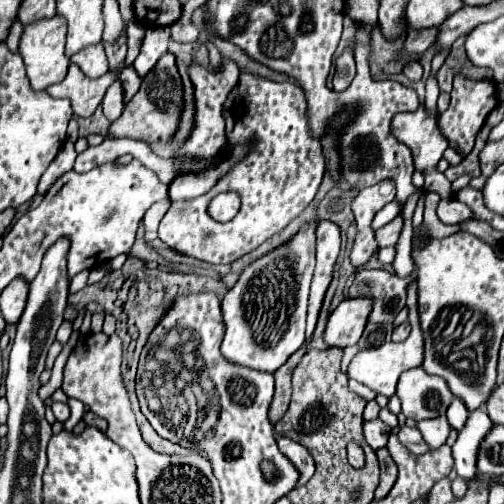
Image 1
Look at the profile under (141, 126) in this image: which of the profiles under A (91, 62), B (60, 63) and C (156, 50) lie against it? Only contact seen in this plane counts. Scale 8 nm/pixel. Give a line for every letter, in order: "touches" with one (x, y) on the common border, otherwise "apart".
A: apart
B: apart
C: touches (155, 64)

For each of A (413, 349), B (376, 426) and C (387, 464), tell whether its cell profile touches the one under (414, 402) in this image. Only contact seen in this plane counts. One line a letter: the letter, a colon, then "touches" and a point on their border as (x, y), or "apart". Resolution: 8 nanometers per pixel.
A: touches (401, 373)
B: apart
C: apart

